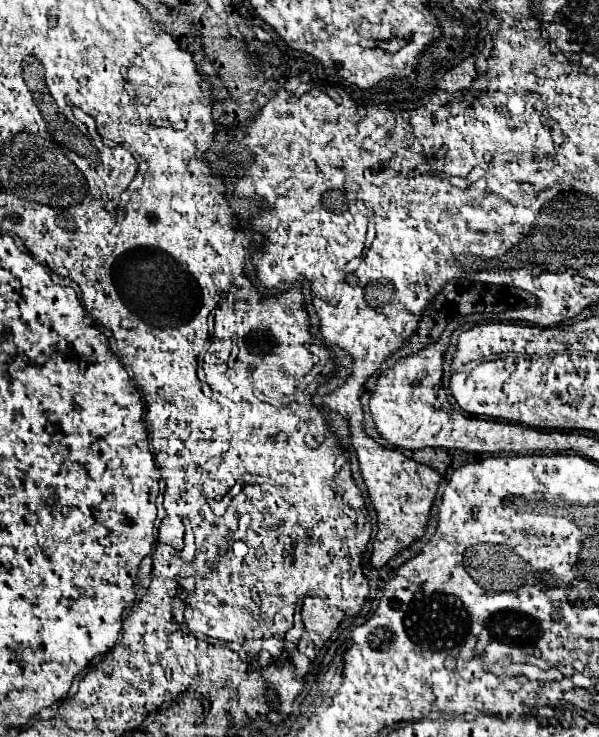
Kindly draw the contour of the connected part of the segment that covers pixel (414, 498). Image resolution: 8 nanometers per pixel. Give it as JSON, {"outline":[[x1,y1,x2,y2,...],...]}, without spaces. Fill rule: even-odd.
{"outline":[[360,446,356,448,356,456,360,462,360,474,370,494,370,502,378,514,378,542,372,544,370,562,372,566,380,568,400,548,410,546,416,538,422,536,440,476,432,468,424,468,422,464,406,458,404,454,384,446]]}

